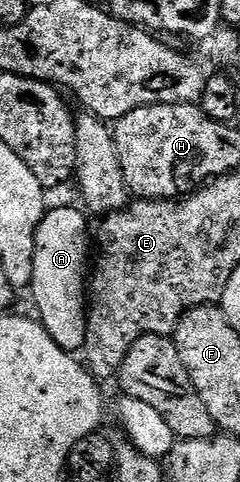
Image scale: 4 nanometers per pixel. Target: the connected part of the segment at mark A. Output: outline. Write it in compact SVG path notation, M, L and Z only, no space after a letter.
M51 208L38 225L34 240L34 274L30 280L29 292L34 292L34 305L38 308L37 320L52 335L52 339L62 349L78 351L86 344L86 310L88 308L88 265L86 256L92 253L92 233L86 230L87 214L81 208Z

